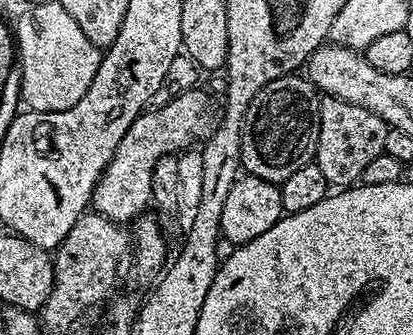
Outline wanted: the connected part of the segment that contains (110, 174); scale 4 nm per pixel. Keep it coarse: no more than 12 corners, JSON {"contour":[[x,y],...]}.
{"contour":[[202,89],[140,114],[94,188],[127,223],[152,201],[152,167],[212,128]]}

